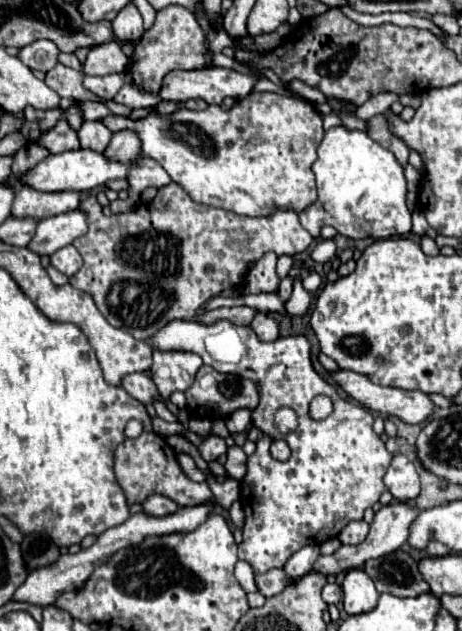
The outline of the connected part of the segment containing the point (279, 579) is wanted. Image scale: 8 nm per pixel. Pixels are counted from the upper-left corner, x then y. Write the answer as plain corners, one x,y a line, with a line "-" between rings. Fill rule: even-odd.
273,569
273,571
267,571
267,573
257,573
255,575
255,585
257,585
257,591
265,597
273,597
277,593
281,593
287,585
287,575
283,569

